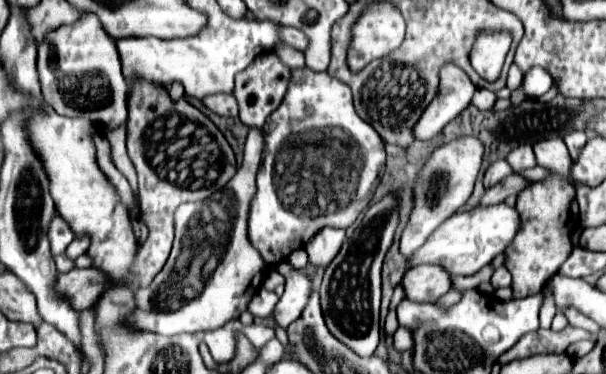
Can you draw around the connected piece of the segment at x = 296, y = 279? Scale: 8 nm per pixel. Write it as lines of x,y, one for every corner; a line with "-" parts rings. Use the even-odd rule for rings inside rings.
286,261
276,265
276,271
284,275
286,291
280,297
272,317
286,329
292,321
296,321
302,315
302,311
304,311
304,307
306,307
306,303
308,303
308,299
312,295
312,279
308,275
296,271

